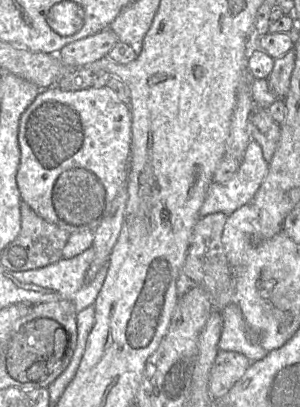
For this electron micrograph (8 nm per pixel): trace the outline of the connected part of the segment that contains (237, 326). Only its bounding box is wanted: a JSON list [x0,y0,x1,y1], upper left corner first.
[218,303,268,362]

